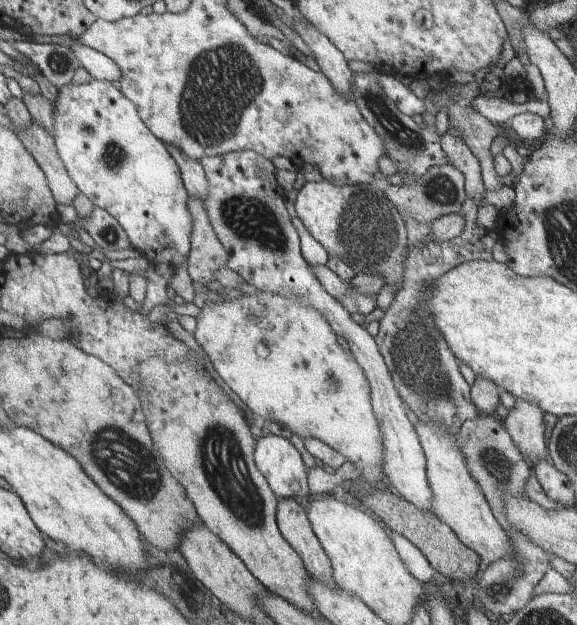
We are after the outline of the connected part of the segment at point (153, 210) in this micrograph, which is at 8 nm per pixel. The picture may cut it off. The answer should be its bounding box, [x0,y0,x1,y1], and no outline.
[52,78,193,271]

